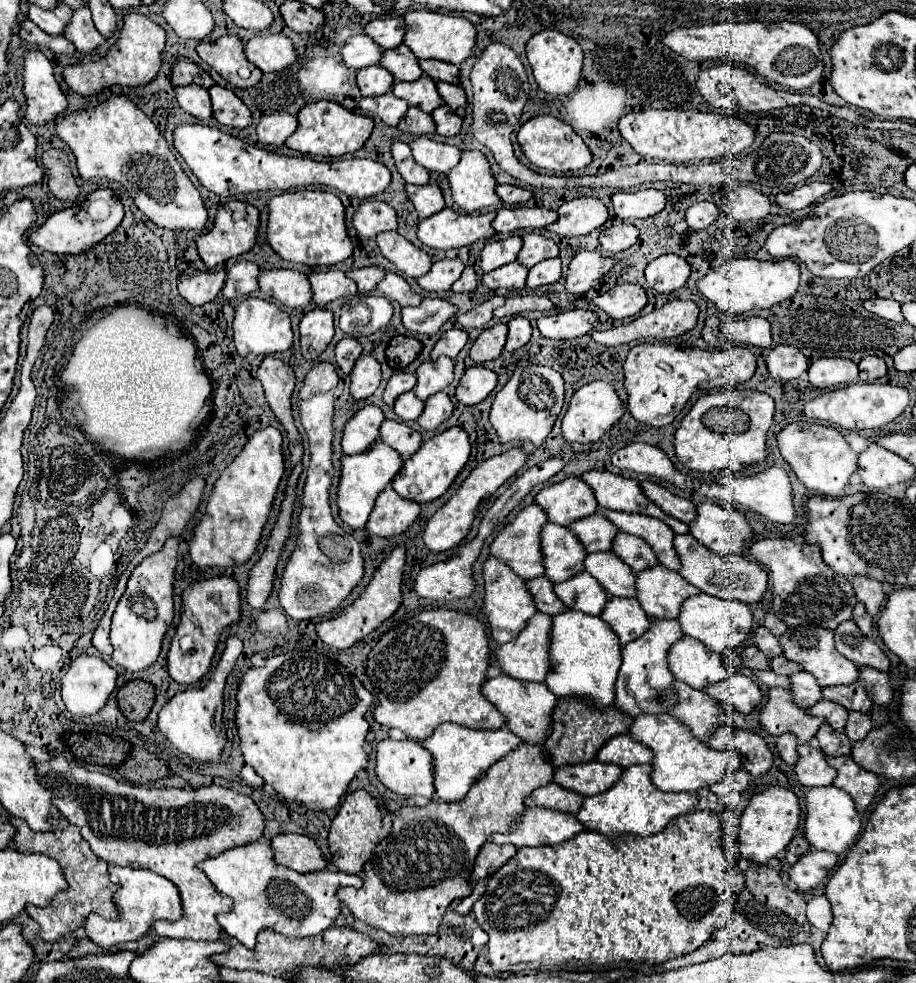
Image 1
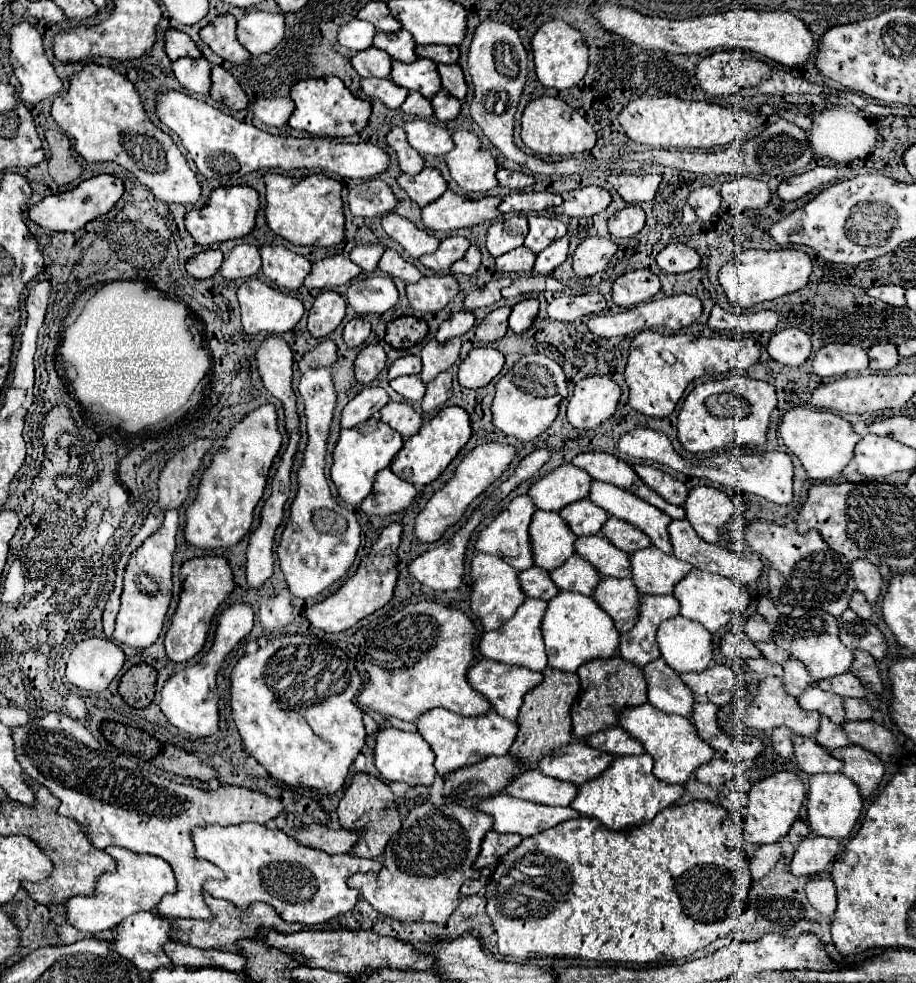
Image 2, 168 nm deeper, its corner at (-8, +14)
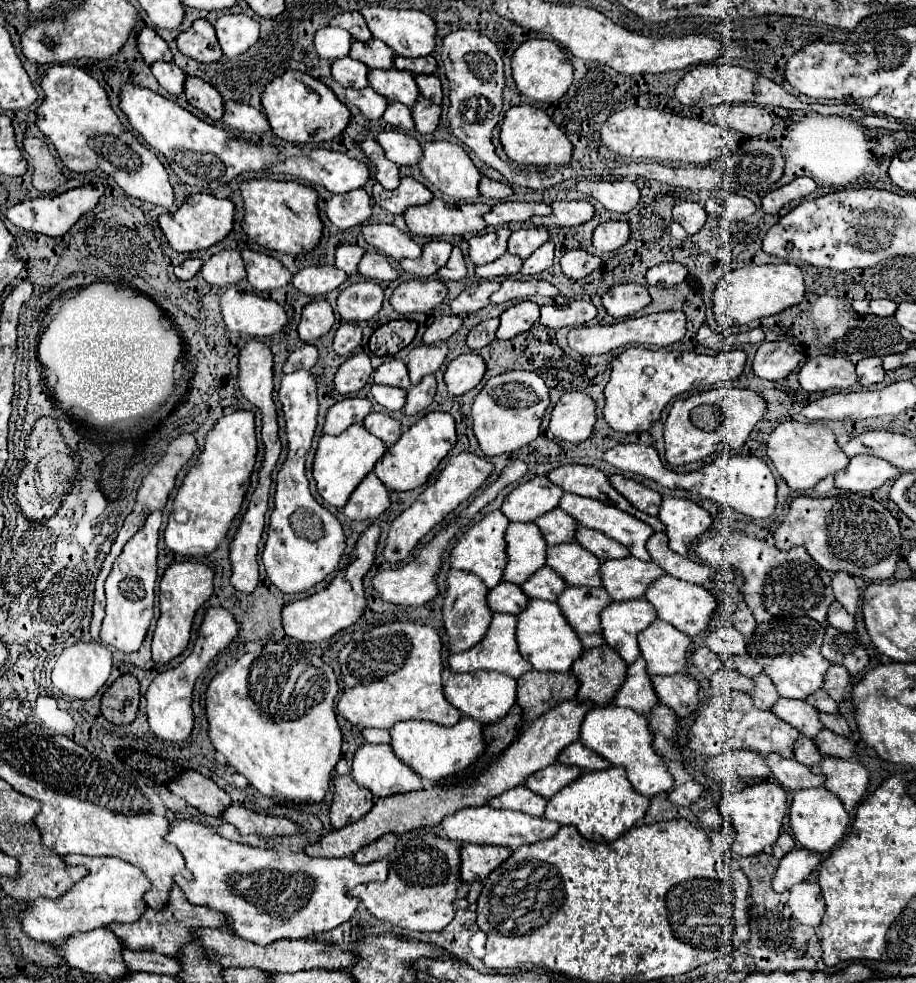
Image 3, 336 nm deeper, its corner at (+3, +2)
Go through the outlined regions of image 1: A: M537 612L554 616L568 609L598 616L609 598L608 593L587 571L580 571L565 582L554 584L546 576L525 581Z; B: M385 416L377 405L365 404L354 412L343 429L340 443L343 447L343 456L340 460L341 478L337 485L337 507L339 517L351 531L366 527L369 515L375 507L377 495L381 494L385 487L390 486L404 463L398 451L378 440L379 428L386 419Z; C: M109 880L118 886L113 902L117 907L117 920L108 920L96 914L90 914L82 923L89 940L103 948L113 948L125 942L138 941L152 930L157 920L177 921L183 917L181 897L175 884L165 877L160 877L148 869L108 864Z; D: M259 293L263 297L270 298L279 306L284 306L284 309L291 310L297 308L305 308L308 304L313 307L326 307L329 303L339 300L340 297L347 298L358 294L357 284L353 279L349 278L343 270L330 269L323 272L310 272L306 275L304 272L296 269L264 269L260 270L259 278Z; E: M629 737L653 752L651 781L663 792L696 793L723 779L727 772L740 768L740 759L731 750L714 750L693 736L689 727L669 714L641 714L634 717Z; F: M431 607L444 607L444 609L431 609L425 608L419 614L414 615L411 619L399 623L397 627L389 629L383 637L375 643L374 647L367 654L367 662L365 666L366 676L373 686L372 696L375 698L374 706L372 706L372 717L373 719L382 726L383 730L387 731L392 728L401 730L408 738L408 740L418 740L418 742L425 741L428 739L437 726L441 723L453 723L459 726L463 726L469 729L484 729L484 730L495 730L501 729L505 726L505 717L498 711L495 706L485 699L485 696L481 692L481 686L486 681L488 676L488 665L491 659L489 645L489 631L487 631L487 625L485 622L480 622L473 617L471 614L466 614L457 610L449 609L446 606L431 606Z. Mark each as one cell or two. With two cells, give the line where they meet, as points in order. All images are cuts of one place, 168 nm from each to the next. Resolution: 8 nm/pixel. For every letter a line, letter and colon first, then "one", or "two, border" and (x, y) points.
A: two, border (554, 584), (554, 594), (568, 608)
B: two, border (377, 440), (361, 452), (343, 454)
C: one
D: two, border (307, 275), (309, 289), (310, 303)
E: one
F: one

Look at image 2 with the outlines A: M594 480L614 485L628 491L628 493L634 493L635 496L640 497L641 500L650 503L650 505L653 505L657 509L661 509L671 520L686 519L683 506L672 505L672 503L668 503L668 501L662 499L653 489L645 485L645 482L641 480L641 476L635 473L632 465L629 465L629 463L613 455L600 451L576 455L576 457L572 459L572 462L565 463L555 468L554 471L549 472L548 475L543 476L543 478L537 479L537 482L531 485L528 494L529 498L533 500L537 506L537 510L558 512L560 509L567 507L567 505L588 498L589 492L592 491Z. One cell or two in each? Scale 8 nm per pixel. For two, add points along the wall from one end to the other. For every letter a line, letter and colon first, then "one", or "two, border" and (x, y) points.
A: two, border (572, 461), (583, 470), (593, 480)

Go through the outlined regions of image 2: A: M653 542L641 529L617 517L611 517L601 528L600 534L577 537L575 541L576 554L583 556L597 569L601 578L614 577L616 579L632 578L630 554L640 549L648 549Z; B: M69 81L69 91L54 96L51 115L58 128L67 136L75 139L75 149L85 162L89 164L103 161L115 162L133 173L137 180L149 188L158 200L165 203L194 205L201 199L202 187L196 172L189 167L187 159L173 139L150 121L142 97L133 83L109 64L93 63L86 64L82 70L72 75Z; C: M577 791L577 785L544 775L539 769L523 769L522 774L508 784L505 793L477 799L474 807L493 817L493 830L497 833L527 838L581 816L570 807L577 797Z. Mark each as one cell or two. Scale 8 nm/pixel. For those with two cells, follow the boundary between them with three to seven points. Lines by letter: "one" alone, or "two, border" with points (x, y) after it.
A: two, border (600, 534), (603, 534), (629, 554)
B: one
C: two, border (506, 792), (512, 796), (534, 800), (541, 804), (569, 806)

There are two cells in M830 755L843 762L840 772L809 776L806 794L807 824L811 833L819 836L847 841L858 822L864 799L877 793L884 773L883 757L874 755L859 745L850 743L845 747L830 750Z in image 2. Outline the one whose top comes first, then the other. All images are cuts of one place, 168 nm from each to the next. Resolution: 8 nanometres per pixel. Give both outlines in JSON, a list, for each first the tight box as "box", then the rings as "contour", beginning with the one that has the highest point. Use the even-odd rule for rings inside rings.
[{"box":[830,743,886,798],"contour":[[[854,743],[830,750],[830,755],[843,762],[840,772],[857,785],[862,798],[877,793],[883,775],[886,773],[883,757],[874,755]]]},{"box":[806,772,864,842],"contour":[[[841,772],[809,776],[806,800],[807,824],[811,833],[843,842],[850,838],[864,805],[857,785]]]}]

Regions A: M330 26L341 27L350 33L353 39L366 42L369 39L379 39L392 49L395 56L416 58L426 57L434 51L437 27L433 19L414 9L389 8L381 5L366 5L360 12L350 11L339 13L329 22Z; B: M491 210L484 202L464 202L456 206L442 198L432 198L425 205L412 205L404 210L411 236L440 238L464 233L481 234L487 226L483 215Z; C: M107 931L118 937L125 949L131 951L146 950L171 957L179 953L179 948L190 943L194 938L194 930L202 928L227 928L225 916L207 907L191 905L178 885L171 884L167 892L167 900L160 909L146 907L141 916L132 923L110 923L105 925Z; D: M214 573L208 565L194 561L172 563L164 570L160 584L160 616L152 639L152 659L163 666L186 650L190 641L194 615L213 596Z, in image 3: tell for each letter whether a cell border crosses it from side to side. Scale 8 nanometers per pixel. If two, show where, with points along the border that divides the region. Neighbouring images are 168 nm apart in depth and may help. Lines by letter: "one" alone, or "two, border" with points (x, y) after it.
A: two, border (360, 12), (360, 16), (365, 21), (373, 37)
B: one
C: one
D: one

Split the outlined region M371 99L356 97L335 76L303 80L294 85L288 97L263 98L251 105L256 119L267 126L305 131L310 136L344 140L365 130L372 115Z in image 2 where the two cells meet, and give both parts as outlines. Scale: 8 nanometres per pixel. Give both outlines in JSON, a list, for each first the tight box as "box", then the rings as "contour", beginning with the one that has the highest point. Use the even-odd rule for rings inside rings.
[{"box":[287,76,373,140],"contour":[[[335,76],[300,81],[288,96],[293,100],[294,111],[289,117],[287,128],[305,131],[310,136],[344,140],[365,130],[372,115],[373,101],[356,97]]]},{"box":[251,97,294,128],"contour":[[[290,97],[263,98],[251,105],[256,119],[267,126],[286,128],[293,114],[294,103]]]}]

